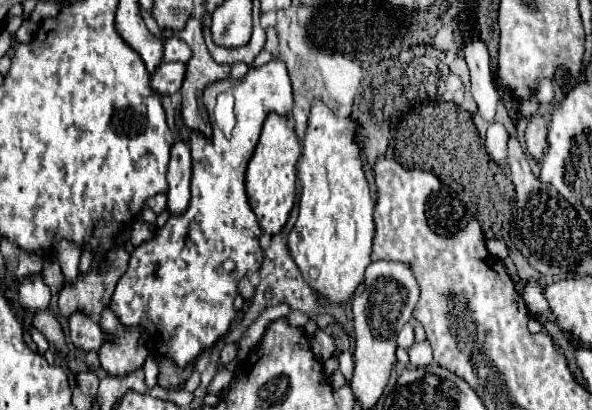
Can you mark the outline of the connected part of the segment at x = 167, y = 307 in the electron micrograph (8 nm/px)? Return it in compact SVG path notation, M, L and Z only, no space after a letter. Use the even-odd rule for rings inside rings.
M273 58L271 62L263 66L251 66L249 72L241 80L219 80L205 88L203 92L203 104L211 116L213 122L213 144L205 144L205 138L197 132L191 134L191 156L193 156L193 176L191 176L191 204L181 216L171 216L163 228L157 230L153 240L143 242L135 248L129 260L127 272L119 278L115 294L111 298L111 308L119 316L119 320L125 326L145 326L149 332L149 350L159 352L163 356L169 356L177 366L185 368L189 362L193 362L199 354L213 348L213 344L229 330L231 320L235 318L235 294L237 294L237 282L243 276L251 276L259 270L263 262L263 252L259 248L259 234L261 228L257 224L257 218L253 210L249 208L249 200L245 194L245 170L249 164L249 158L255 152L261 126L269 112L277 112L279 116L287 116L291 112L293 104L293 92L291 82L287 74L287 66L283 60ZM219 92L231 92L235 96L235 118L237 126L227 140L223 132L215 126L215 96ZM233 260L235 268L233 272L223 270L223 262Z

